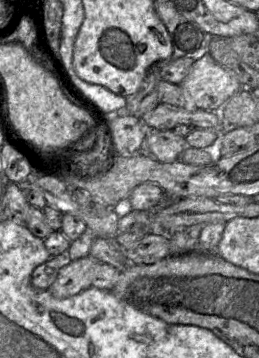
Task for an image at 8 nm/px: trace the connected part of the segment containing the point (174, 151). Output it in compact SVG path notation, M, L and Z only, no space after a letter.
M149 130L143 151L160 162L174 162L180 159L186 147L185 137L172 130Z

